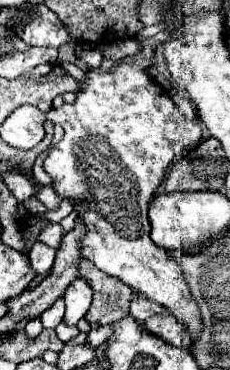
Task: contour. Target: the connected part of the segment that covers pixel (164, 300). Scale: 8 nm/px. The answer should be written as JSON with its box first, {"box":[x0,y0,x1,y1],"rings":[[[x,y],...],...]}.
{"box":[44,32,202,334],"rings":[[[160,32],[158,36],[142,40],[142,52],[126,58],[118,68],[110,72],[90,70],[90,76],[86,82],[82,82],[74,104],[64,104],[46,114],[52,122],[58,122],[64,128],[64,138],[50,150],[48,158],[44,160],[44,170],[54,178],[52,186],[56,188],[60,198],[70,196],[74,204],[84,208],[84,212],[78,214],[88,228],[86,236],[80,242],[82,256],[92,260],[106,274],[120,278],[124,284],[146,294],[150,300],[166,306],[186,326],[188,332],[198,334],[198,330],[202,328],[200,310],[190,296],[178,262],[150,240],[150,198],[160,186],[168,164],[184,148],[194,148],[202,140],[202,128],[198,124],[190,124],[178,110],[176,102],[162,90],[162,86],[146,74],[146,68],[150,64],[148,58],[156,42],[164,42],[166,38],[168,36]]]}

